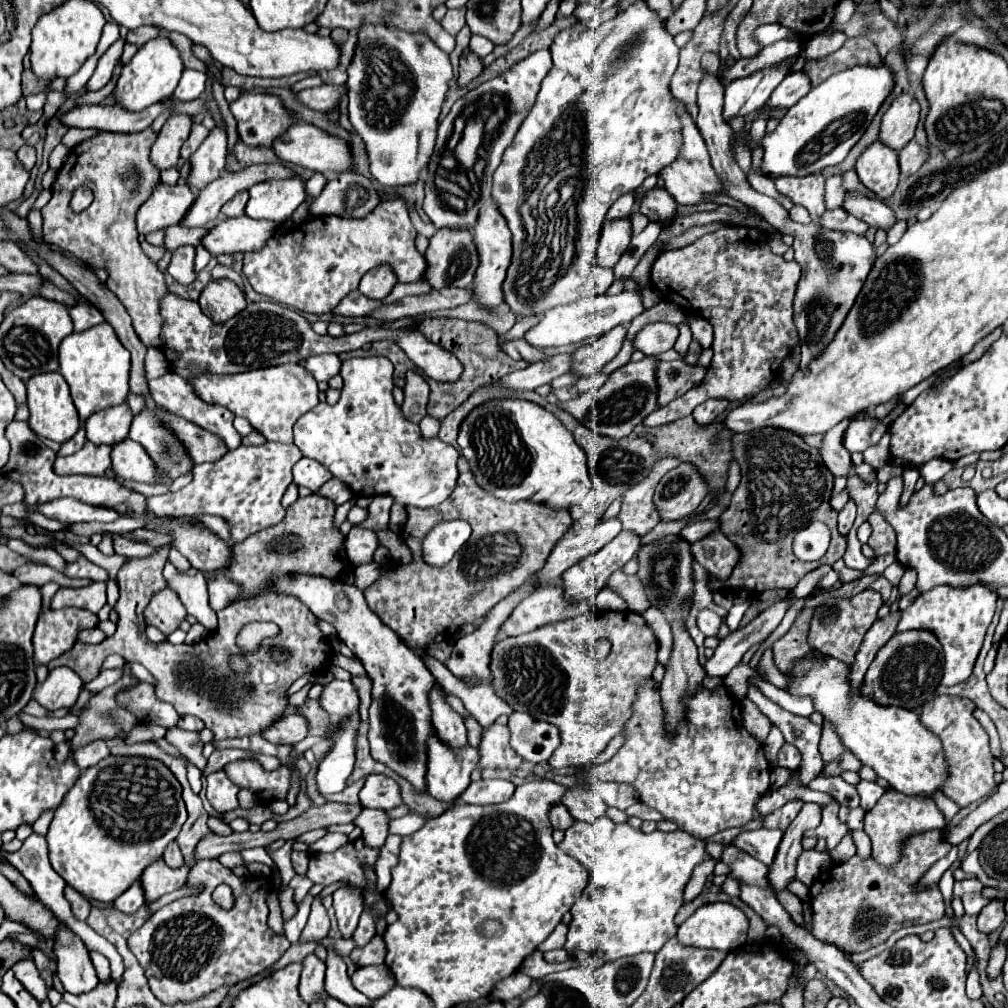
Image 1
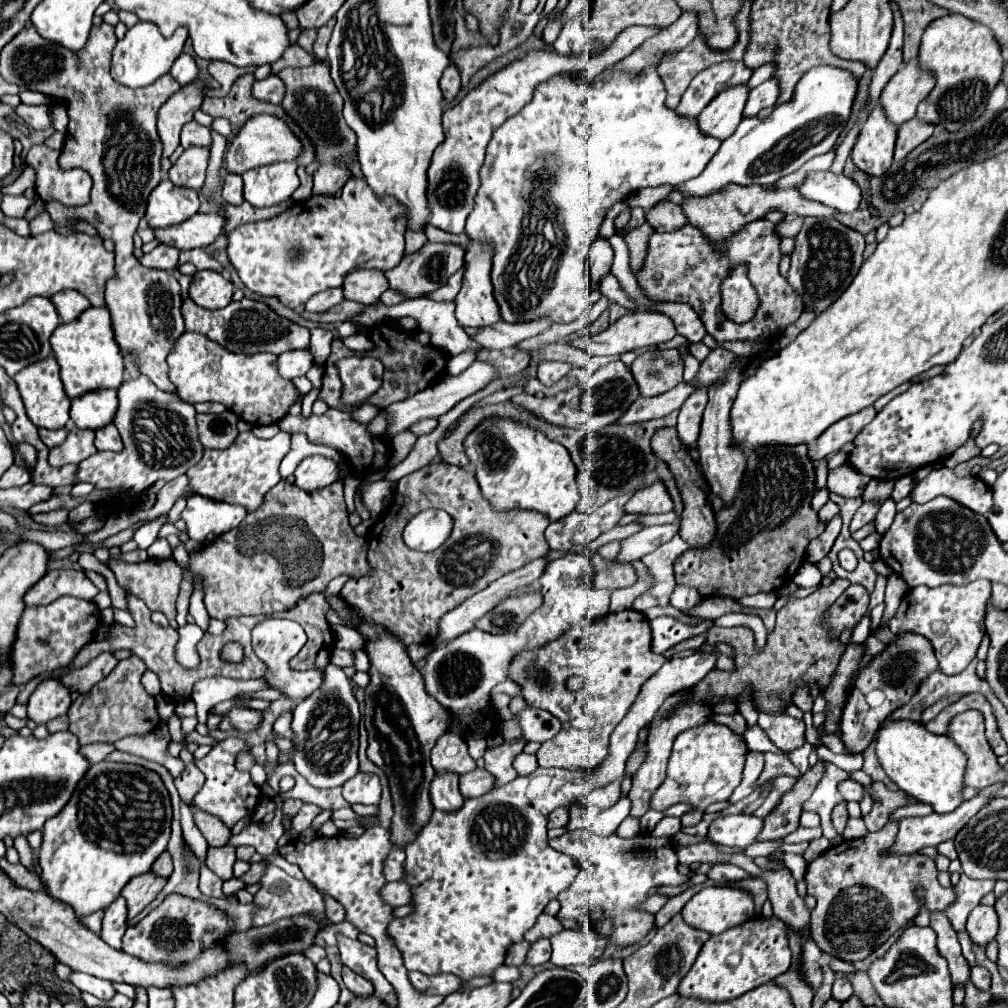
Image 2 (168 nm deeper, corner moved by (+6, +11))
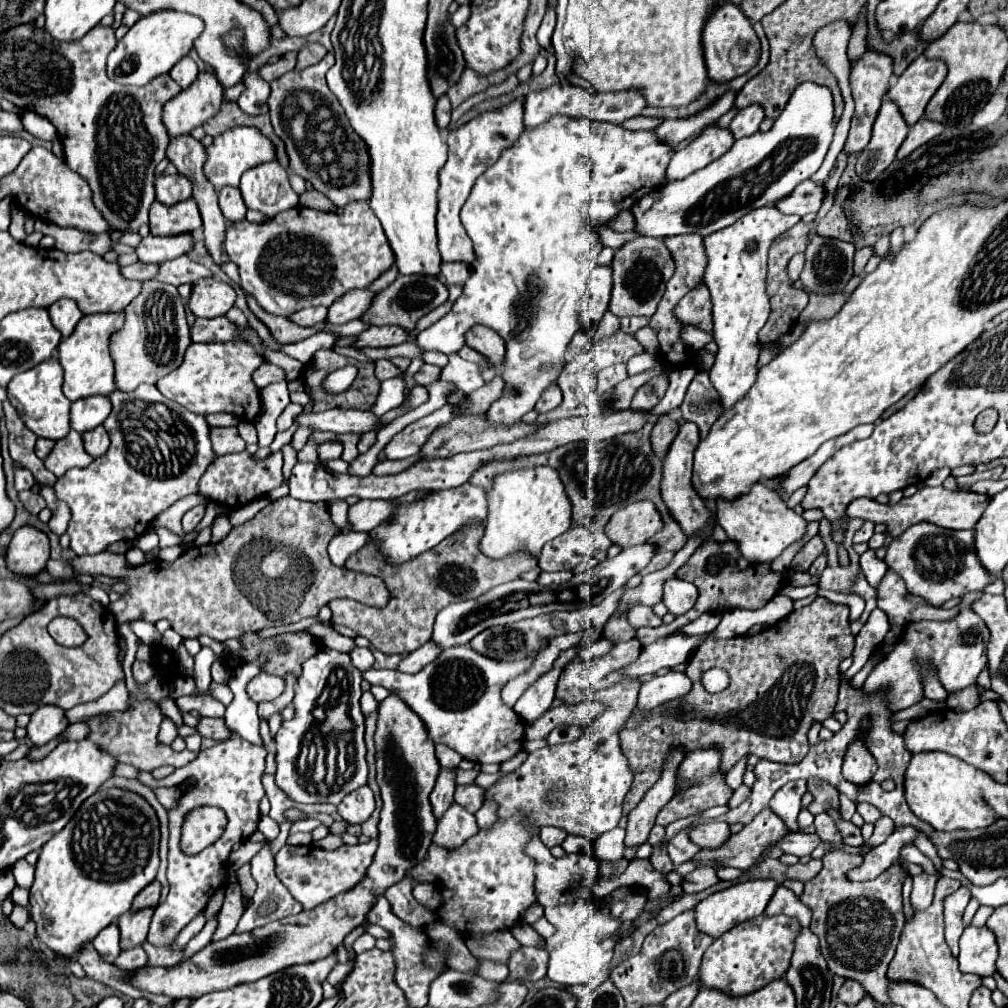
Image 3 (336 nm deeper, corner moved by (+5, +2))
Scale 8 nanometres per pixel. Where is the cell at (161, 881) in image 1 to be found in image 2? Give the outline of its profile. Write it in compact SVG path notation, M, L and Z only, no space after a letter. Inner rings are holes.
M152 870L134 876L134 880L130 880L122 890L122 896L128 902L128 918L134 918L144 906L148 906L164 888L164 884L166 878L154 874Z

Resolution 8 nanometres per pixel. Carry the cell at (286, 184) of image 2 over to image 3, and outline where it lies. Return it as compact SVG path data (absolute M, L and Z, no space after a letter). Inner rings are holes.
M277 161L245 171L241 175L239 189L247 209L261 211L267 217L287 211L299 203L299 195L289 185L287 169L283 169Z

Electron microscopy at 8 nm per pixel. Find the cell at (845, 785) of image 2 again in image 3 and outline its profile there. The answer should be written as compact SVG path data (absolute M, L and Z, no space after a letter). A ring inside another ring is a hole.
M859 803L857 805L857 813L865 819L865 823L875 823L881 817L881 811L869 803Z

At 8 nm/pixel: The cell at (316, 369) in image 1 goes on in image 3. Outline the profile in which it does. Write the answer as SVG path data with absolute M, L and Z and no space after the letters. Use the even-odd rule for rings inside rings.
M263 363L259 369L255 369L255 373L253 373L253 383L259 387L259 389L263 389L263 387L267 387L269 383L275 383L275 381L283 381L285 379L285 373L277 367L277 365L273 365L273 363Z

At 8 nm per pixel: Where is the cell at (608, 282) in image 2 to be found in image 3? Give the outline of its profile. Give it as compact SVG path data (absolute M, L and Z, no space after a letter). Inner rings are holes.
M686 325L681 332L681 337L688 347L693 347L694 351L703 349L713 340L711 334L708 334L693 325Z

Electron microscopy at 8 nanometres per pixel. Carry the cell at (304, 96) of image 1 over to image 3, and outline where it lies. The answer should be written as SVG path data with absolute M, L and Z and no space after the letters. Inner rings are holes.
M247 71L243 75L245 91L239 95L237 105L247 113L247 115L261 115L267 113L267 93L269 85L259 77L259 71Z

